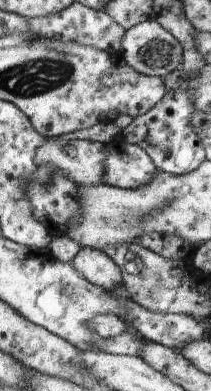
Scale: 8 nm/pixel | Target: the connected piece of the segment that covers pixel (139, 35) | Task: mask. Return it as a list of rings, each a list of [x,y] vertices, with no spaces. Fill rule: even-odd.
[[[156,19],[145,21],[126,30],[121,45],[121,56],[129,66],[147,76],[165,78],[184,62],[184,48],[180,40]]]

